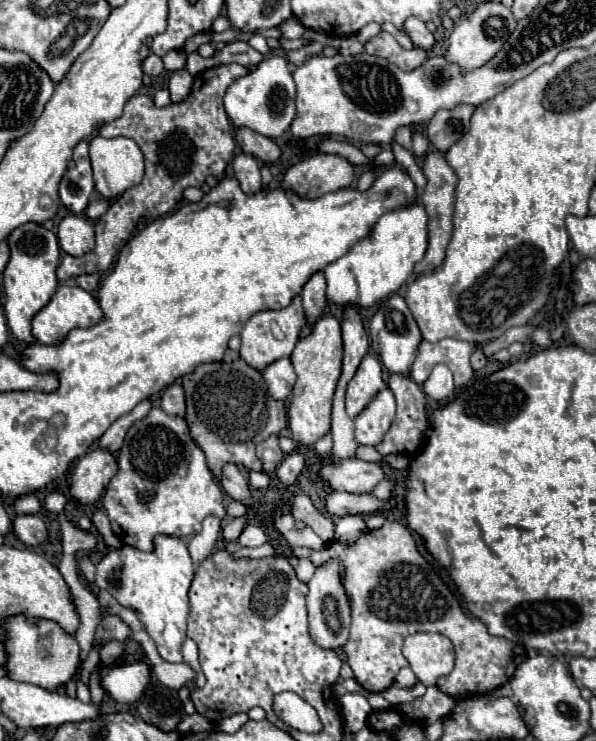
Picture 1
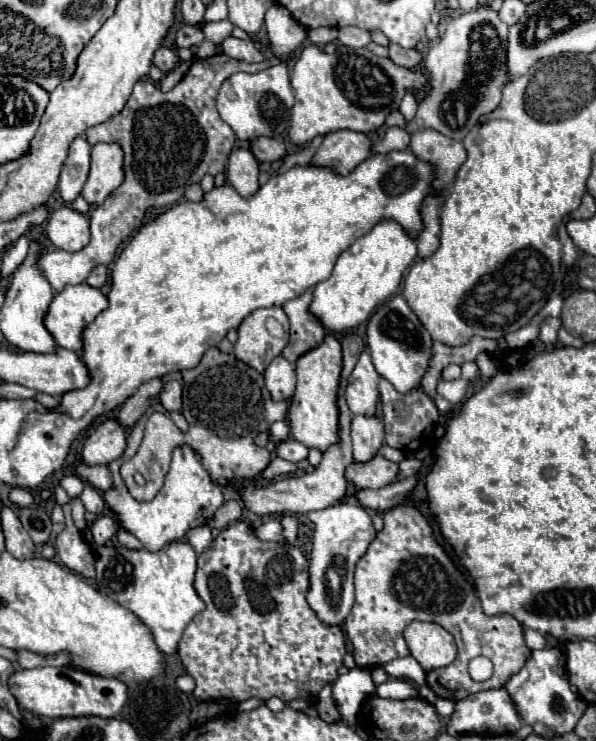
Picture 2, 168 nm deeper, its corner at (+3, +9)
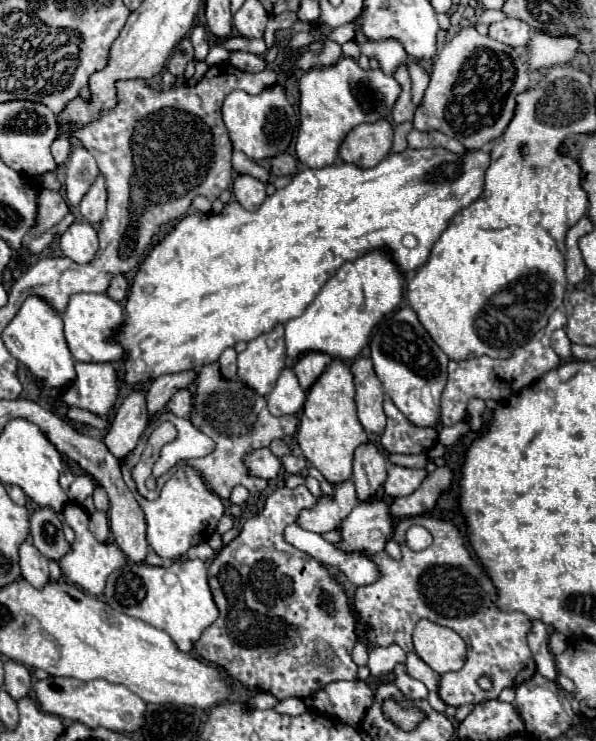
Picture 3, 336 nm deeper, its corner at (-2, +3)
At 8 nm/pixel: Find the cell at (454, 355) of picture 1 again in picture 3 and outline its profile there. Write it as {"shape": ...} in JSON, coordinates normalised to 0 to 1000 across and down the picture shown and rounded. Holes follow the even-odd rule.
{"shape":[[[931,418],[921,429],[921,437],[911,445],[904,445],[884,467],[867,470],[854,486],[827,486],[820,480],[787,483],[777,489],[757,486],[753,489],[753,516],[750,516],[750,524],[747,524],[743,537],[740,537],[740,570],[743,570],[743,575],[760,575],[760,572],[773,570],[784,561],[784,543],[790,537],[844,543],[854,534],[861,534],[871,526],[894,518],[898,513],[904,513],[921,499],[938,497],[941,483],[924,470],[924,451],[931,443],[945,443],[948,435],[951,435],[948,424],[941,418]]]}

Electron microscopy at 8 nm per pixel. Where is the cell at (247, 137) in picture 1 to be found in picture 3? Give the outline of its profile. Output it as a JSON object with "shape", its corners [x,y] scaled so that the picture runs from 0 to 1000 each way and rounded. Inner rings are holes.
{"shape":[[[471,208],[471,211],[461,211],[455,216],[455,224],[458,224],[455,232],[461,238],[482,238],[482,235],[495,235],[498,216],[492,211],[485,211],[485,208]]]}

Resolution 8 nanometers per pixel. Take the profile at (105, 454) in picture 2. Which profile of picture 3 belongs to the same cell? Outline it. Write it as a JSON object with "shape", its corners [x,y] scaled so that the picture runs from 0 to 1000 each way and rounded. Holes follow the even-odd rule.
{"shape":[[[227,524],[206,540],[206,545],[196,551],[186,578],[173,594],[176,602],[183,605],[183,610],[190,615],[196,615],[200,621],[206,621],[230,602],[230,594],[247,575],[250,556],[247,556],[243,532],[247,529],[240,524]]]}

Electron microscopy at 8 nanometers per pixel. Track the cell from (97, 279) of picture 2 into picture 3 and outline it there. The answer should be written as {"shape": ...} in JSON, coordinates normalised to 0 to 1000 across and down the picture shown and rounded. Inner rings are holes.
{"shape":[[[193,372],[193,375],[186,378],[186,386],[183,386],[183,391],[180,391],[180,399],[190,402],[190,405],[196,405],[196,408],[203,408],[203,405],[210,405],[210,399],[213,399],[213,389],[216,389],[216,383],[213,383],[210,372]]]}

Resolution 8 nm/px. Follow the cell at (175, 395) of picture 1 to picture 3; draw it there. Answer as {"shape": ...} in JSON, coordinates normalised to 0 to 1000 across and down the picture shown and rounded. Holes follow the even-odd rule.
{"shape":[[[300,526],[280,545],[280,551],[294,561],[317,561],[320,556],[320,529],[317,526]]]}

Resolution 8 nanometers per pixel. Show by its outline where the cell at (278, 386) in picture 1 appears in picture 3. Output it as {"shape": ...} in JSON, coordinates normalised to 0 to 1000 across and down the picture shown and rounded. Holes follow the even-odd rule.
{"shape":[[[478,497],[458,524],[458,529],[448,534],[448,548],[458,561],[478,561],[478,559],[502,559],[512,545],[512,526],[502,521],[498,507],[492,499]]]}

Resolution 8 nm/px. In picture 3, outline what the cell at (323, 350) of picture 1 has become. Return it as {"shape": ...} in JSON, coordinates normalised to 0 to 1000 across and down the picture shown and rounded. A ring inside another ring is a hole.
{"shape":[[[559,486],[515,529],[515,540],[498,580],[498,596],[508,607],[512,621],[525,632],[532,632],[549,650],[572,653],[589,645],[592,610],[599,602],[619,596],[619,586],[609,580],[599,564],[592,507],[576,486]]]}

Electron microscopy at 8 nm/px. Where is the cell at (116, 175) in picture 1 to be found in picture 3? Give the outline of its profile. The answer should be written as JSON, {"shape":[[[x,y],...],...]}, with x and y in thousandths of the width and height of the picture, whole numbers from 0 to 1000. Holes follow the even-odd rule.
{"shape":[[[163,238],[163,243],[156,246],[156,251],[149,254],[149,259],[136,270],[136,278],[133,278],[136,281],[136,291],[149,302],[169,300],[169,294],[176,291],[176,273],[180,273],[176,243],[169,243],[169,238]]]}

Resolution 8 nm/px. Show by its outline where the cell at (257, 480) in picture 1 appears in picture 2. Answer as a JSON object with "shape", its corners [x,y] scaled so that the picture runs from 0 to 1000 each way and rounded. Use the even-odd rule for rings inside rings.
{"shape":[[[460,618],[443,634],[440,634],[440,642],[446,648],[460,648],[463,642],[473,642],[473,640],[483,640],[483,637],[493,637],[493,634],[512,634],[518,629],[517,621],[503,622],[503,626],[490,626],[490,623],[480,623],[473,618]]]}

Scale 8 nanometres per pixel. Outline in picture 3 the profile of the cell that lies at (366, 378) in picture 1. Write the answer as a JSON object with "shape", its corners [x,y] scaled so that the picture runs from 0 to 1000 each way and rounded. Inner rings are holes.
{"shape":[[[599,483],[589,491],[589,505],[596,513],[596,543],[609,578],[622,586],[639,586],[646,580],[643,556],[643,524],[626,502],[619,483]]]}

